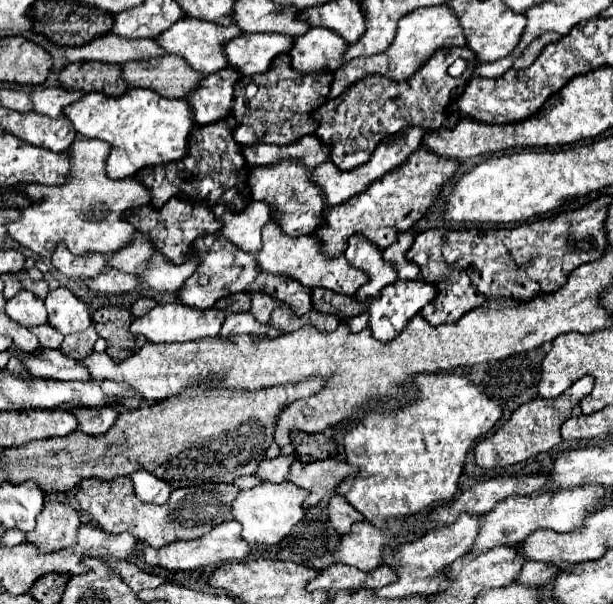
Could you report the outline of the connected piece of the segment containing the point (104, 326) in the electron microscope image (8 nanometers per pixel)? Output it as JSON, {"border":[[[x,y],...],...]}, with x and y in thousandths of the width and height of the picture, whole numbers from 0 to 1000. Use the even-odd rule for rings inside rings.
{"border":[[[176,507],[176,510],[163,510],[150,520],[150,533],[153,543],[160,550],[163,560],[173,563],[176,576],[173,586],[179,593],[206,593],[209,586],[215,586],[219,579],[225,579],[225,563],[212,556],[209,540],[215,533],[215,520],[206,510],[189,510],[189,507]],[[199,563],[206,566],[206,573],[199,576]]]}

